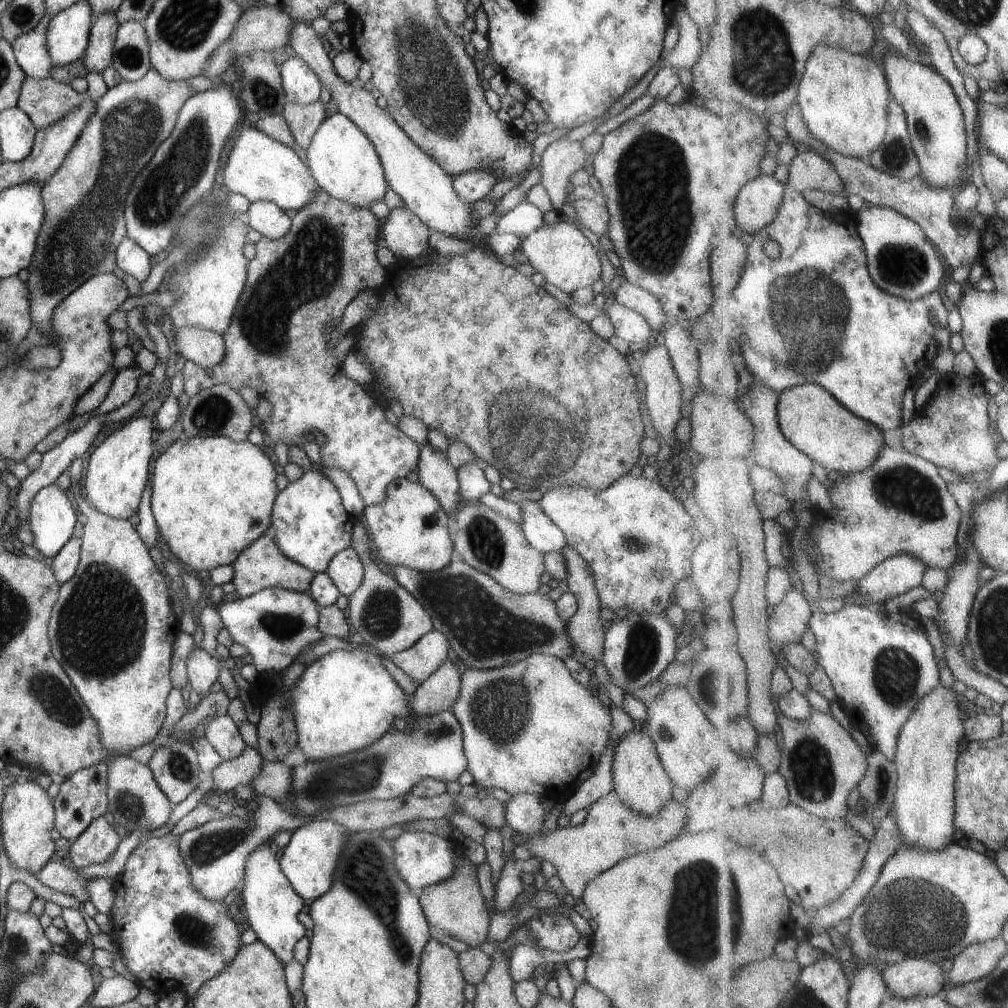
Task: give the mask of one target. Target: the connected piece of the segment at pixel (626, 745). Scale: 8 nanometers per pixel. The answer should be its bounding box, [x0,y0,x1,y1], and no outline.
[611,730,674,815]

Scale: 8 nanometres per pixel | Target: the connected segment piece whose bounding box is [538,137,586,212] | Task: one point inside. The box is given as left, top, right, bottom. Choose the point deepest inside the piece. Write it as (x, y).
(563, 156)

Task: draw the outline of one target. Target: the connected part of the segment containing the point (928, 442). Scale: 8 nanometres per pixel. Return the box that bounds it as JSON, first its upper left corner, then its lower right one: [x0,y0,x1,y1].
[901,370,1004,477]

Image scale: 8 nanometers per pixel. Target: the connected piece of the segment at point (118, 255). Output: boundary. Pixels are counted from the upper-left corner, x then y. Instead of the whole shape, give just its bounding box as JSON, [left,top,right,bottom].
[114,236,152,283]

